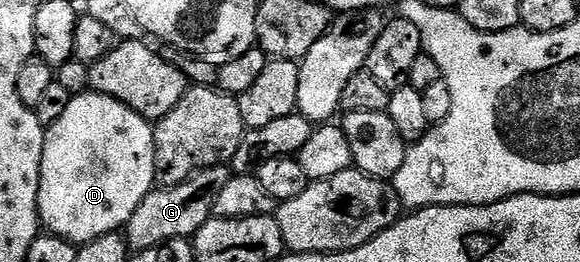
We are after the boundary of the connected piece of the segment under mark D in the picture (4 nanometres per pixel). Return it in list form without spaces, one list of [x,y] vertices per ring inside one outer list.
[[[98,93],[77,95],[69,101],[69,109],[65,109],[62,117],[57,117],[57,121],[53,121],[53,125],[46,128],[43,136],[41,173],[39,174],[39,218],[42,226],[50,234],[67,239],[70,243],[82,245],[92,243],[102,235],[118,232],[120,229],[126,228],[129,217],[133,217],[137,205],[141,205],[141,201],[145,201],[145,197],[155,186],[155,128],[148,120],[142,119],[136,111],[129,109],[129,105],[125,105],[108,95]]]

